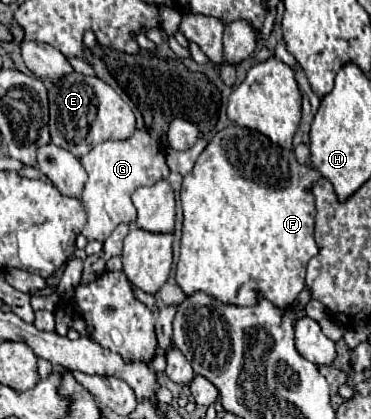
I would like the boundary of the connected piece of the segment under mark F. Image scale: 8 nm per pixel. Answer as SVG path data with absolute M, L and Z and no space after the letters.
M229 126L217 132L197 158L195 168L183 178L181 186L185 220L175 280L185 296L205 292L233 306L255 306L259 298L265 298L281 310L291 308L305 288L307 264L317 254L317 244L313 240L315 196L311 192L317 180L319 174L299 164L291 150L273 144L255 130Z

